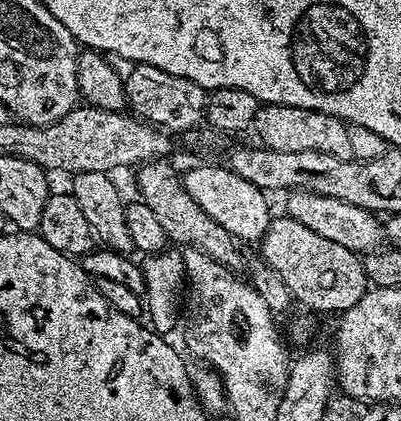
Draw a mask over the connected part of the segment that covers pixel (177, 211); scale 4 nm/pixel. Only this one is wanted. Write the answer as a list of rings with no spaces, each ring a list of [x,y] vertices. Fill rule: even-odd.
[[[154,161],[138,168],[139,191],[143,194],[140,195],[141,201],[149,205],[149,209],[153,209],[172,244],[182,245],[184,248],[196,247],[197,250],[213,257],[213,261],[239,269],[243,263],[243,255],[239,252],[240,244],[235,236],[223,231],[221,225],[217,225],[217,221],[213,221],[213,217],[209,217],[209,213],[205,213],[205,209],[201,209],[201,205],[193,201],[193,197],[189,197],[189,193],[183,188],[180,172],[175,172],[167,163],[169,162]]]

